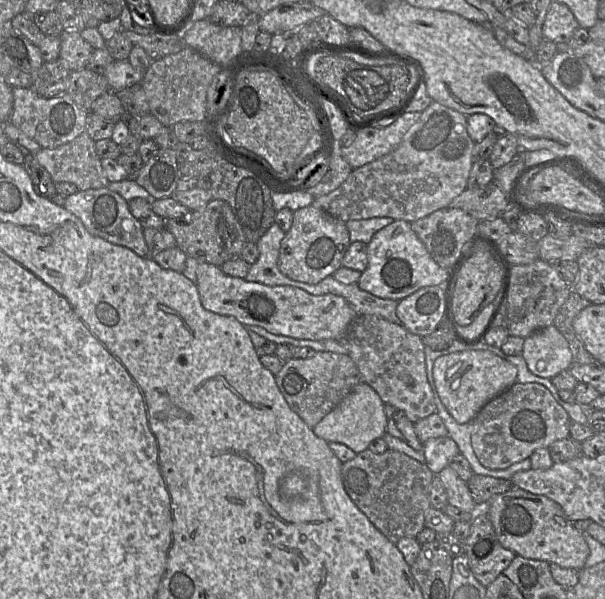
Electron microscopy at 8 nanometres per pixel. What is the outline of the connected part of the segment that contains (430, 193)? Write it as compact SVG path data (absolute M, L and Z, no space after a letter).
M433 101L392 152L352 169L337 189L315 197L312 205L343 222L373 217L415 222L448 208L467 188L474 144L467 132L467 116Z

